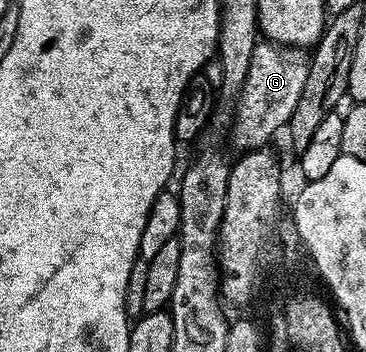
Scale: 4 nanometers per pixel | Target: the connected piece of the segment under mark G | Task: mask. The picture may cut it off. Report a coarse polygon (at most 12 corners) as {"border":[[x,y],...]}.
{"border":[[258,42],[231,144],[266,147],[307,82],[302,49]]}

